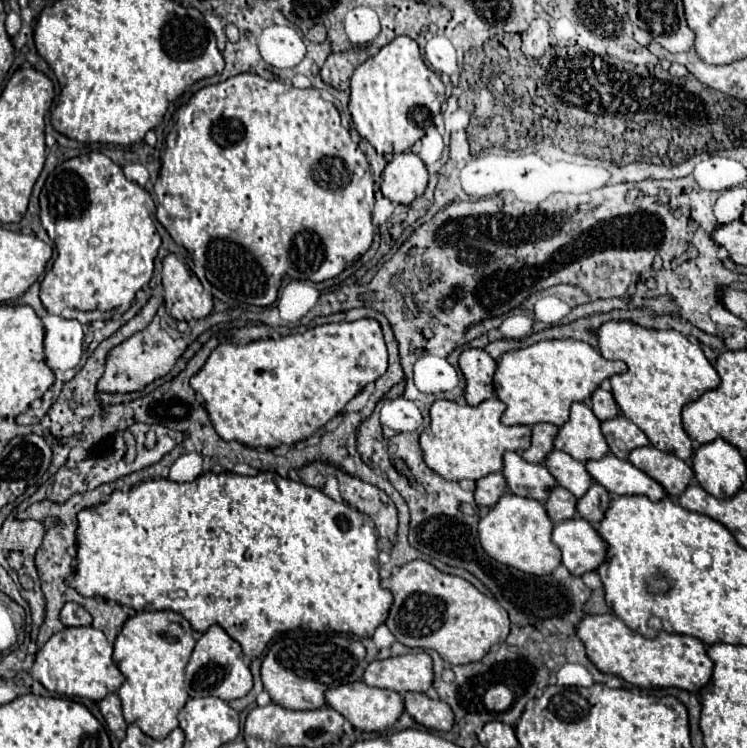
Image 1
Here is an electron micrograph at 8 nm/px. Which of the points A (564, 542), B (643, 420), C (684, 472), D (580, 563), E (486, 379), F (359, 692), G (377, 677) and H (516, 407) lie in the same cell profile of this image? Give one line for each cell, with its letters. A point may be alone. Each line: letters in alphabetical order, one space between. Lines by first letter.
A D
B
C
E
F
G
H

